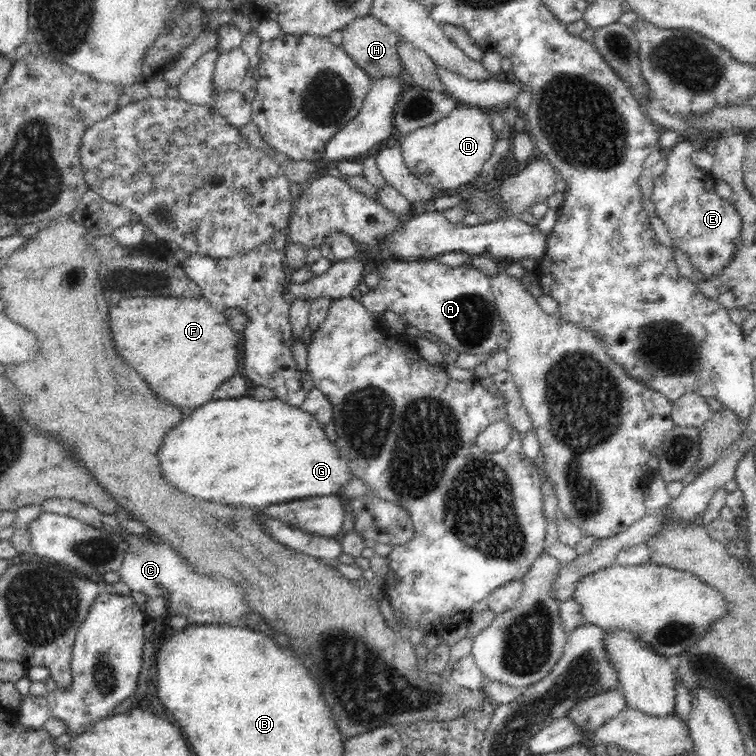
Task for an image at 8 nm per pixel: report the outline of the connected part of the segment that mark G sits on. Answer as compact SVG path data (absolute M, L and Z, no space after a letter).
M213 398L164 436L158 468L188 496L220 504L266 508L296 498L336 495L353 476L322 426L313 414L278 398Z

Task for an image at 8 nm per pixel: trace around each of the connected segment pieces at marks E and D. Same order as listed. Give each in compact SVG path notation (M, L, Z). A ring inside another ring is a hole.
M682 135L678 143L666 150L667 167L665 171L654 178L654 192L650 197L651 204L656 207L656 215L668 229L671 235L672 246L686 253L692 262L693 269L699 270L705 276L722 273L723 269L735 258L741 243L742 218L738 215L732 202L723 200L716 194L715 177L707 170L698 168L692 162L692 156L697 148L697 143L692 143L694 137Z
M459 104L448 116L438 122L420 127L399 141L404 162L412 174L430 189L454 190L474 183L482 165L493 151L494 131L491 115L484 108Z

